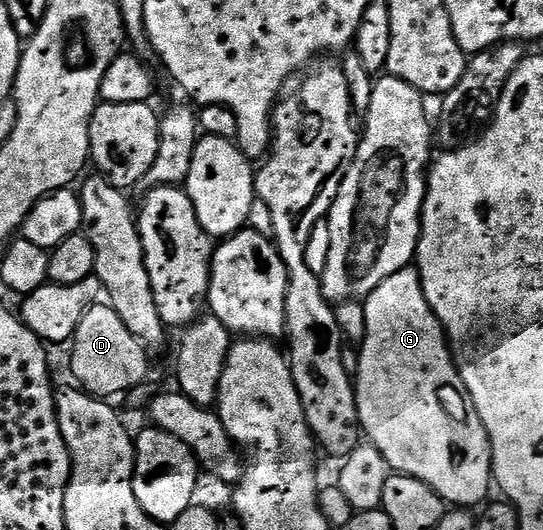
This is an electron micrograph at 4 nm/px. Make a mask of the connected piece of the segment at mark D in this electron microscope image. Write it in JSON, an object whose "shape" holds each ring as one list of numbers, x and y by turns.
{"shape":[[98,302,83,314,79,326,71,341,73,357,69,364,73,367,73,376,84,391,98,398,113,398,116,392,128,393,140,384,146,383,149,376,149,356,144,344,127,326,123,326,123,318,115,314,108,303]]}

